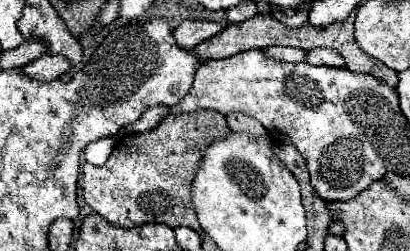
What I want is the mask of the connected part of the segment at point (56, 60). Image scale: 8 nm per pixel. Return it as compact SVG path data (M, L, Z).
M43 54L35 62L29 62L27 66L23 66L21 72L33 80L45 82L45 80L57 80L61 74L69 72L69 68L71 68L69 60L53 54Z

